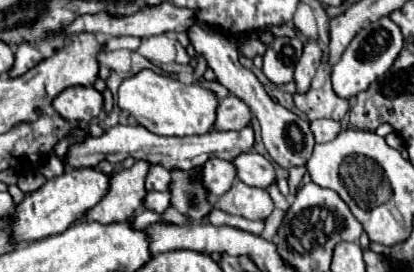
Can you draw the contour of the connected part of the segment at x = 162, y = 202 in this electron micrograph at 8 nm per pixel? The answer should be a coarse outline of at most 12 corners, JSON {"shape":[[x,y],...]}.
{"shape":[[169,191],[147,193],[145,207],[163,213],[169,207]]}

